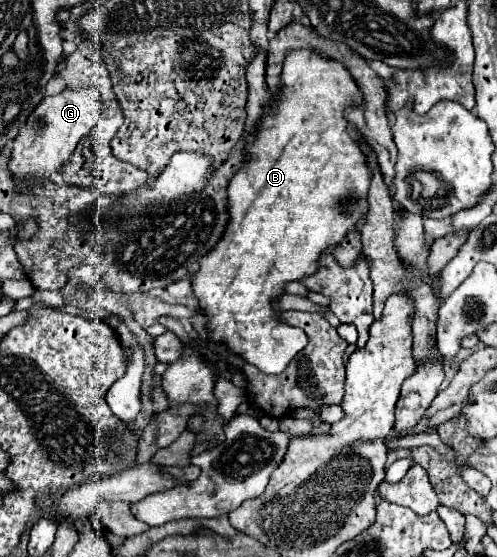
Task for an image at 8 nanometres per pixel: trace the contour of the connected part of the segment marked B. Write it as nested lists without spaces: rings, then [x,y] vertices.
[[[308,49],[290,53],[282,69],[282,95],[274,99],[278,111],[270,111],[262,119],[262,129],[254,135],[246,165],[242,165],[242,169],[230,179],[230,229],[226,229],[226,237],[222,237],[218,249],[202,257],[200,269],[192,277],[194,295],[198,297],[202,311],[208,315],[210,337],[226,343],[232,353],[238,353],[262,373],[282,373],[294,355],[308,343],[302,329],[278,321],[270,301],[282,295],[286,281],[296,281],[314,273],[318,269],[320,253],[328,251],[334,241],[342,241],[342,237],[354,229],[368,211],[366,191],[370,185],[366,157],[352,141],[344,119],[344,107],[362,103],[360,91],[344,65],[326,61],[326,57]]]

